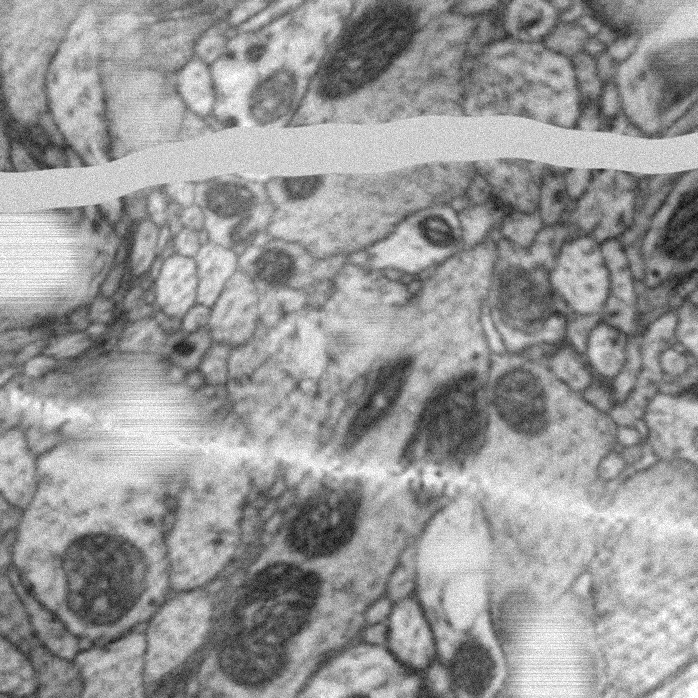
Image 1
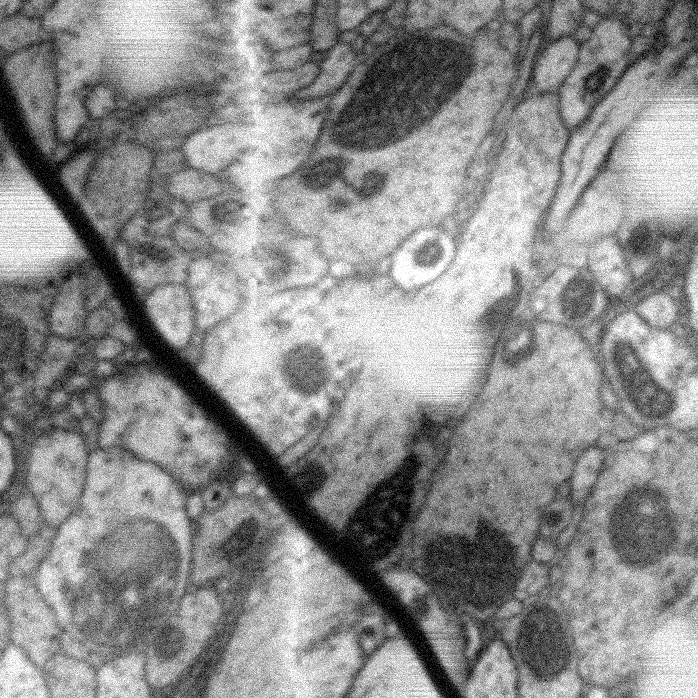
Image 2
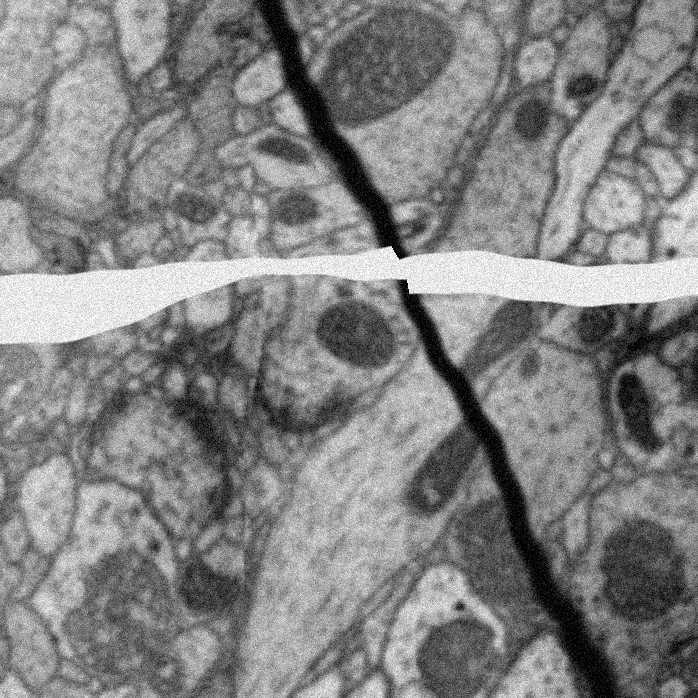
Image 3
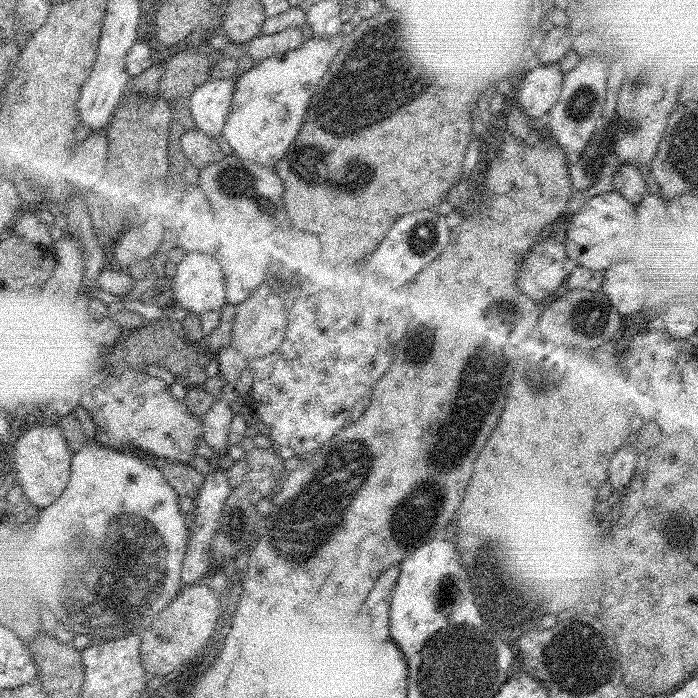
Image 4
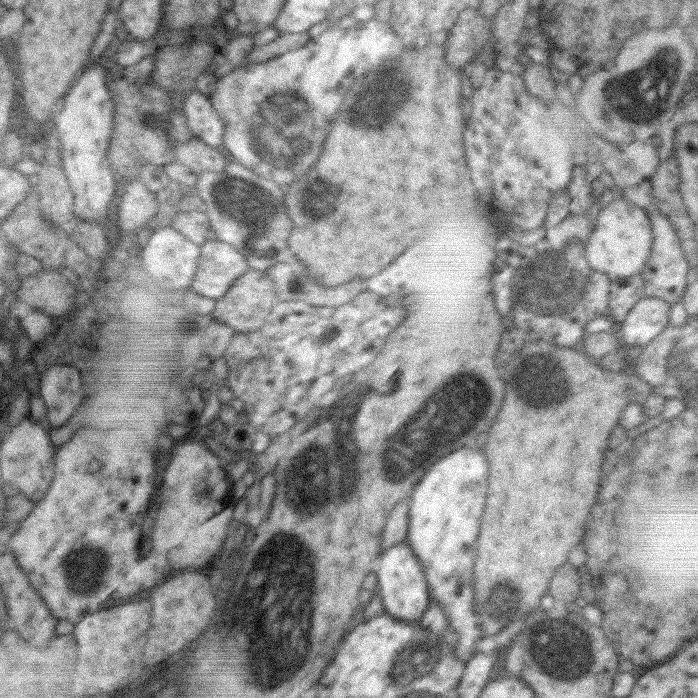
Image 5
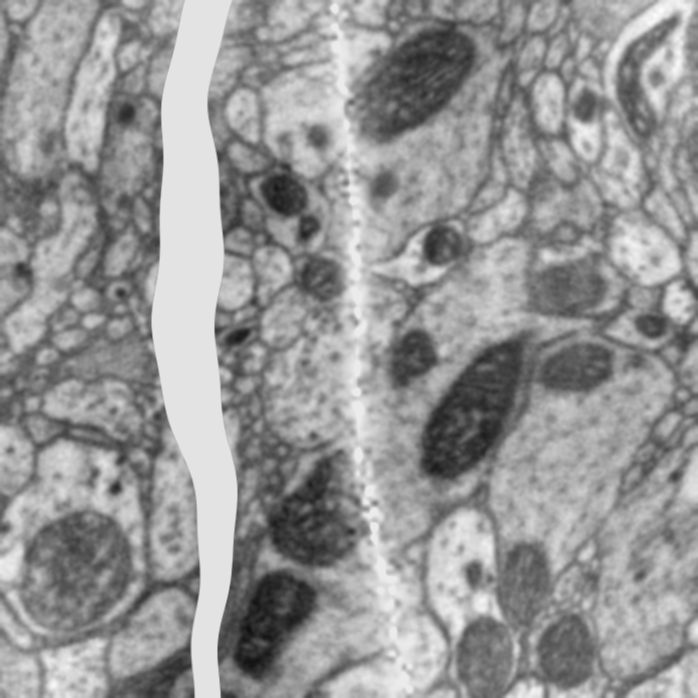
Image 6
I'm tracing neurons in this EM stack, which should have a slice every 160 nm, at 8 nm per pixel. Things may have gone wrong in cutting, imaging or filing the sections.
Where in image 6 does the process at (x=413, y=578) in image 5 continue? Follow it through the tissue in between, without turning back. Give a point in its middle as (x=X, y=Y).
(x=426, y=652)

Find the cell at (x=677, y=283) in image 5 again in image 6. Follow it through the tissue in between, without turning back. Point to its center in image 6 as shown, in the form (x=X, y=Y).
(x=661, y=209)

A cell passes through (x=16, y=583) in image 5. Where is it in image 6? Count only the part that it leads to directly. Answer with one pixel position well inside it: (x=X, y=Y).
(x=6, y=621)

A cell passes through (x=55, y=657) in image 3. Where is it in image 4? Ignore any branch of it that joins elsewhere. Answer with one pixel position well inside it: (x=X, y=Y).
(x=14, y=607)

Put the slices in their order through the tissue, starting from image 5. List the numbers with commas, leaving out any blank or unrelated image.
5, 1, 6, 4, 2, 3

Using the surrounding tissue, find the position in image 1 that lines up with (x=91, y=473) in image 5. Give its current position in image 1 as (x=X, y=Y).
(x=76, y=474)

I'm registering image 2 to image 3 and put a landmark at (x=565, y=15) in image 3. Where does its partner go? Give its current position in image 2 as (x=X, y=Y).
(x=587, y=5)

